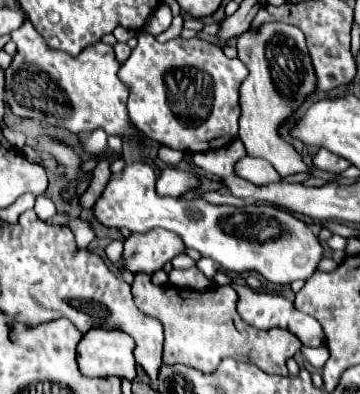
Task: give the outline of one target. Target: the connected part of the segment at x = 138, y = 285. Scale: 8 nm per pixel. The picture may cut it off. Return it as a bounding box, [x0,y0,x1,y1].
[132,273,302,375]

